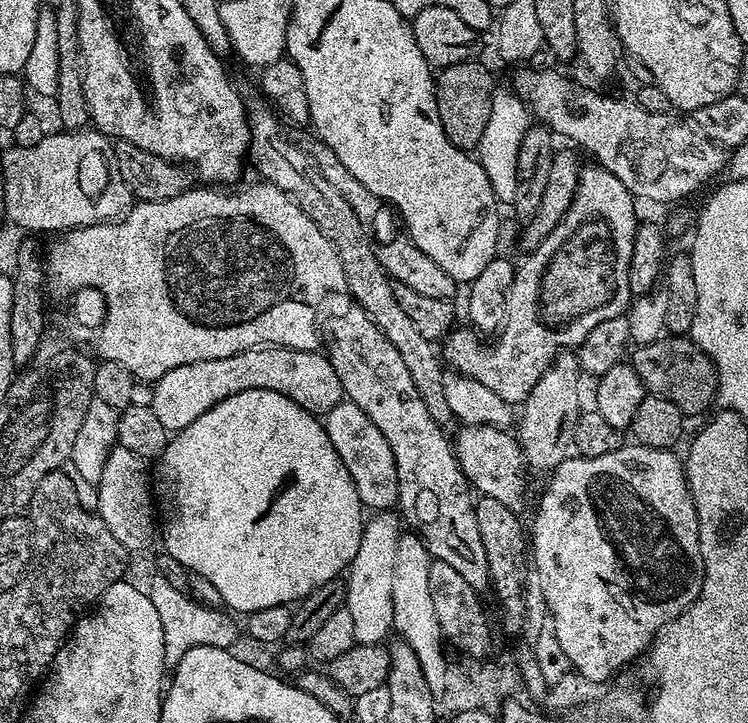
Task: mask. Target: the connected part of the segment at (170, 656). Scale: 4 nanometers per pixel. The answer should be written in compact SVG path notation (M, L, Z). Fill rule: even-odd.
M153 575L153 580L146 584L150 602L154 602L154 610L158 610L158 618L162 621L162 638L164 639L164 663L175 666L194 646L214 646L215 648L231 649L236 640L236 624L227 611L219 612L216 606L209 606L189 595L179 592L166 582L166 578Z

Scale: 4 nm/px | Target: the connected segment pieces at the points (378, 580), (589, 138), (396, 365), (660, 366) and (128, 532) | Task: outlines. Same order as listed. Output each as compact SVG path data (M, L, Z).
M392 510L377 511L364 521L358 554L354 554L346 569L346 607L350 610L350 618L354 622L354 638L357 644L379 644L386 640L388 632L390 634L393 631L394 554L401 532L401 517Z
M524 68L512 80L511 91L514 95L523 100L528 105L531 115L536 116L541 125L547 126L557 137L565 136L568 140L573 140L576 144L581 144L590 155L596 156L595 163L601 168L605 168L610 174L614 174L614 178L618 178L618 182L622 182L622 186L626 186L626 190L632 193L633 197L639 198L641 201L653 200L656 204L668 204L680 202L683 196L688 196L691 192L696 191L702 184L706 183L711 176L721 175L722 169L726 164L726 152L720 145L715 144L713 140L705 138L691 123L683 124L680 120L675 120L672 114L663 112L662 114L650 114L650 110L642 110L642 106L638 106L631 99L615 100L612 96L599 96L592 88L583 88L580 84L575 84L572 80L567 80L560 72L555 72L552 68Z
M359 306L351 307L344 308L325 320L323 317L322 344L328 361L332 363L342 382L345 397L354 406L358 406L358 410L362 410L362 414L366 414L366 418L370 418L370 422L378 426L378 430L382 430L382 438L386 438L386 442L390 442L390 450L394 450L400 495L398 508L402 513L403 523L412 527L409 529L424 543L433 560L448 563L453 570L458 570L458 574L462 574L462 578L466 578L466 582L470 582L477 594L484 594L492 584L492 575L486 562L486 549L482 547L482 534L478 534L474 492L456 461L453 445L449 437L448 440L444 437L445 429L430 418L430 412L426 410L426 404L422 402L418 388L414 386L414 378L410 378L410 370L406 370L406 362L402 362L398 350L394 350L390 340Z
M665 334L660 339L647 344L646 350L641 352L644 353L641 354L640 361L635 361L634 367L637 374L642 378L645 389L651 395L661 396L670 402L674 402L674 406L678 406L678 410L688 418L706 411L711 404L714 404L716 400L716 367L711 358L687 335Z
M111 447L105 460L102 474L96 483L98 507L97 515L105 522L110 534L129 551L136 554L148 549L158 536L158 522L154 498L150 485L150 474L146 472L147 461L125 447Z

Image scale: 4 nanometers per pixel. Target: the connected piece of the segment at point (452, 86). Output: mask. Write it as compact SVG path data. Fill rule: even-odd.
M469 58L439 69L435 73L436 109L442 130L454 146L469 154L475 153L482 142L482 130L490 119L490 106L494 89L492 89L492 72L476 58Z

